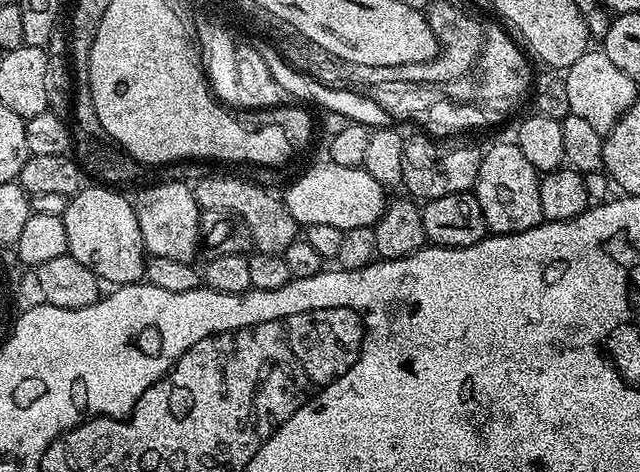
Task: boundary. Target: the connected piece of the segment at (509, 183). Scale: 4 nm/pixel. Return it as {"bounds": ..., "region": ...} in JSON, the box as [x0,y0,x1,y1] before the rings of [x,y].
{"bounds":[474,141,544,234],"region":[[[515,141],[496,142],[488,151],[486,149],[483,151],[474,193],[478,204],[482,204],[482,216],[486,216],[486,224],[492,234],[526,232],[544,221],[542,216],[542,200],[538,197],[540,180],[541,175],[530,164],[530,160],[526,160],[526,156],[522,156],[520,147],[516,145]]]}

